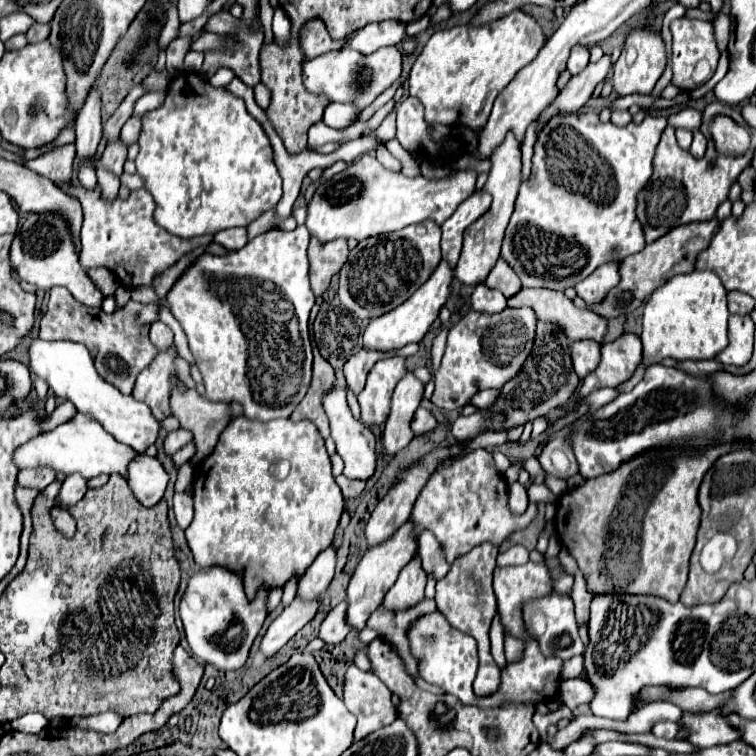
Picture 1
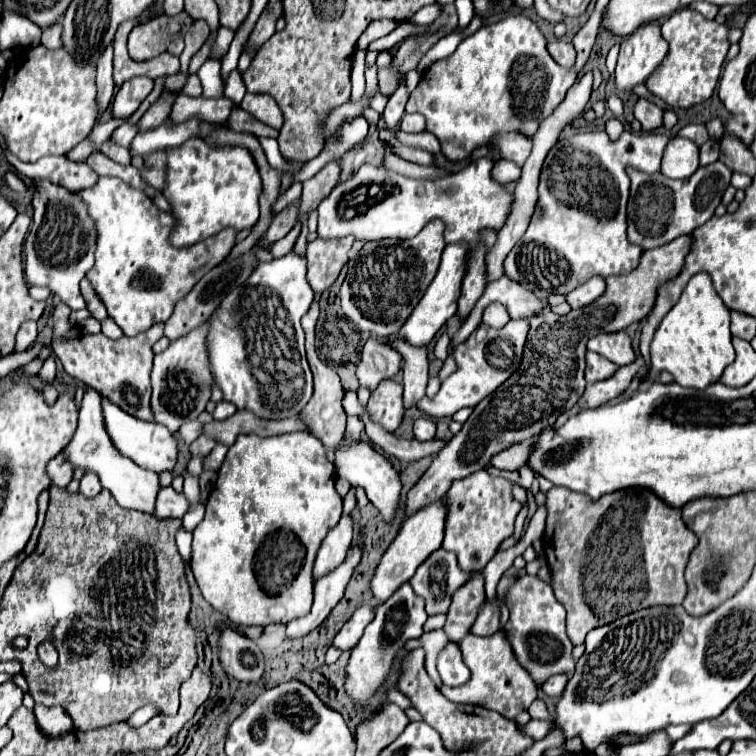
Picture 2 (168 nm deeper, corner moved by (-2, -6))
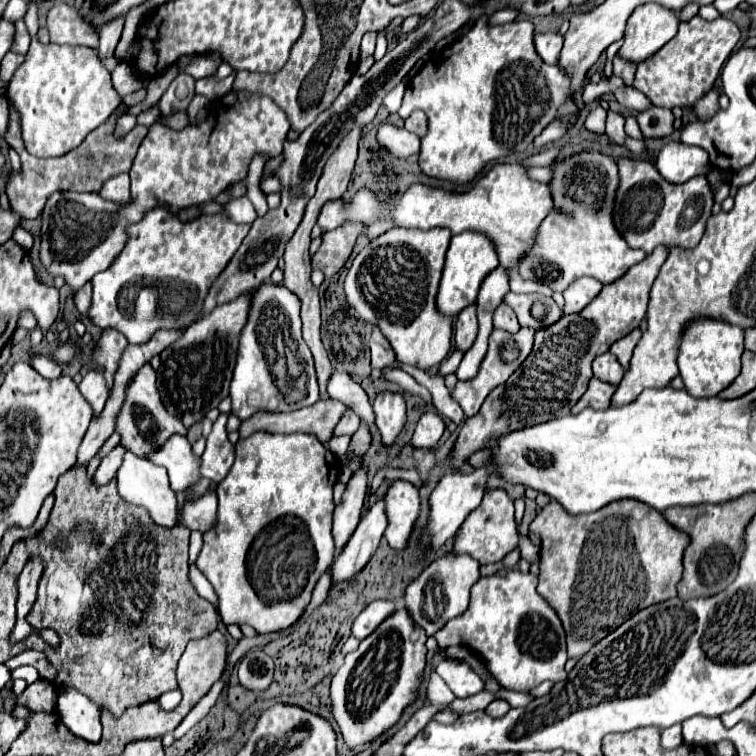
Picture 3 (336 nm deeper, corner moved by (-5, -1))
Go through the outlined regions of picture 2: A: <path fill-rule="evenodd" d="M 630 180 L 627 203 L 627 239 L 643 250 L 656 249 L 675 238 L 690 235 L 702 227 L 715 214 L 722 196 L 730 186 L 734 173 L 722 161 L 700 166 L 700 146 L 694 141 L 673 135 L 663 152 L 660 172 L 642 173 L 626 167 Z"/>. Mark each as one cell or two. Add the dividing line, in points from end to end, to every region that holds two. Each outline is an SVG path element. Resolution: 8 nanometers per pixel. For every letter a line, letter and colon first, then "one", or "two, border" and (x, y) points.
A: two, border (700, 166), (687, 178), (682, 179), (668, 178), (660, 171)

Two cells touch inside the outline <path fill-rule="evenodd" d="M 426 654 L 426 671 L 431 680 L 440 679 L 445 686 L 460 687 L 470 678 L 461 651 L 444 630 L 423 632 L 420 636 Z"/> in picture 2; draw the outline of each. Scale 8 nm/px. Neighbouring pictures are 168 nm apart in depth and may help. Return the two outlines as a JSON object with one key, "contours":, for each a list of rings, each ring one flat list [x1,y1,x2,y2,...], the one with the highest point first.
{"contours":[[[436,630,423,632,420,636,422,648,426,654,426,671,431,676,431,680,440,679,437,669,438,655,444,651,444,648,452,643,451,638,448,638,444,630]],[[455,642,448,644,444,651,440,652,436,666,440,680,449,688,460,687,470,678,470,671]]]}

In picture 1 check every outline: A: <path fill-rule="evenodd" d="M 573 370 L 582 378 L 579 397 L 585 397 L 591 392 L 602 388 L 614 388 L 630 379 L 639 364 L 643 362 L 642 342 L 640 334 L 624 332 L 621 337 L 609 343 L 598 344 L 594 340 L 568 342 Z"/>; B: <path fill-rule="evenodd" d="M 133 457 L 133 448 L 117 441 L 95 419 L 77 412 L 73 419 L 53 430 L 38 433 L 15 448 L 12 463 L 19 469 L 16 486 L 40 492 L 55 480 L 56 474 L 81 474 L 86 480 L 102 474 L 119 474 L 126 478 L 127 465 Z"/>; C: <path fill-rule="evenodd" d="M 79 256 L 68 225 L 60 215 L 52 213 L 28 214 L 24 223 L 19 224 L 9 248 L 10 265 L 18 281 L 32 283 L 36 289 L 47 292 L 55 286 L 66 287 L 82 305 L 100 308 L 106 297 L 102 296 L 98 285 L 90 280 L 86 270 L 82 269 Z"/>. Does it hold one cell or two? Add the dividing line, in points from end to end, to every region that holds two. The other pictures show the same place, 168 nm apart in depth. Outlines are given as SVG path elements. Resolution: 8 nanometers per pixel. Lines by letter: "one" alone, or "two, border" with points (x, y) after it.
A: two, border (600, 344), (599, 360), (596, 366), (582, 378)
B: two, border (19, 470), (21, 468), (34, 468), (45, 465), (55, 474)
C: one

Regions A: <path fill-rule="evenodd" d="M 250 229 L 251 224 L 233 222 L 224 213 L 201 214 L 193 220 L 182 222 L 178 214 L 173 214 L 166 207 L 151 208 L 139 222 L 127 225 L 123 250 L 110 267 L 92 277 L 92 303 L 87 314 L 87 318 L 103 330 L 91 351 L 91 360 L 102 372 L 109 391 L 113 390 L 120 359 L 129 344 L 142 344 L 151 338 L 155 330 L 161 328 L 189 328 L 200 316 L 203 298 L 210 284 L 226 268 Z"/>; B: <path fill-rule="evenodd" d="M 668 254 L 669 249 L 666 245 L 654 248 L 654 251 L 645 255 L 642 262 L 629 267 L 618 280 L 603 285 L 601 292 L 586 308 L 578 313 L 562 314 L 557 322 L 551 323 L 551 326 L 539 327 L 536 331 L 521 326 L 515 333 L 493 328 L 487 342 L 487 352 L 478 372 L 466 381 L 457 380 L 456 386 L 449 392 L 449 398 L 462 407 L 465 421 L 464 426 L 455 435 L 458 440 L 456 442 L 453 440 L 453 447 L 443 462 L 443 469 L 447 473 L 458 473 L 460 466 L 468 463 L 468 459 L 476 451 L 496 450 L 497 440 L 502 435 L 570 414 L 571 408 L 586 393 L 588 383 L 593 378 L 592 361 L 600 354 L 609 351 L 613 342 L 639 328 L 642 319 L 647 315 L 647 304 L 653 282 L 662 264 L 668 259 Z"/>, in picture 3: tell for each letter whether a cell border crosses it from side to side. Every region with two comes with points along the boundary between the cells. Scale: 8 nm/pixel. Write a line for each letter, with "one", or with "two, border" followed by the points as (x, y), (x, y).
A: two, border (103, 330), (109, 328), (117, 329), (129, 343)
B: two, border (535, 331), (532, 347), (523, 362), (485, 396), (476, 413), (465, 417)

